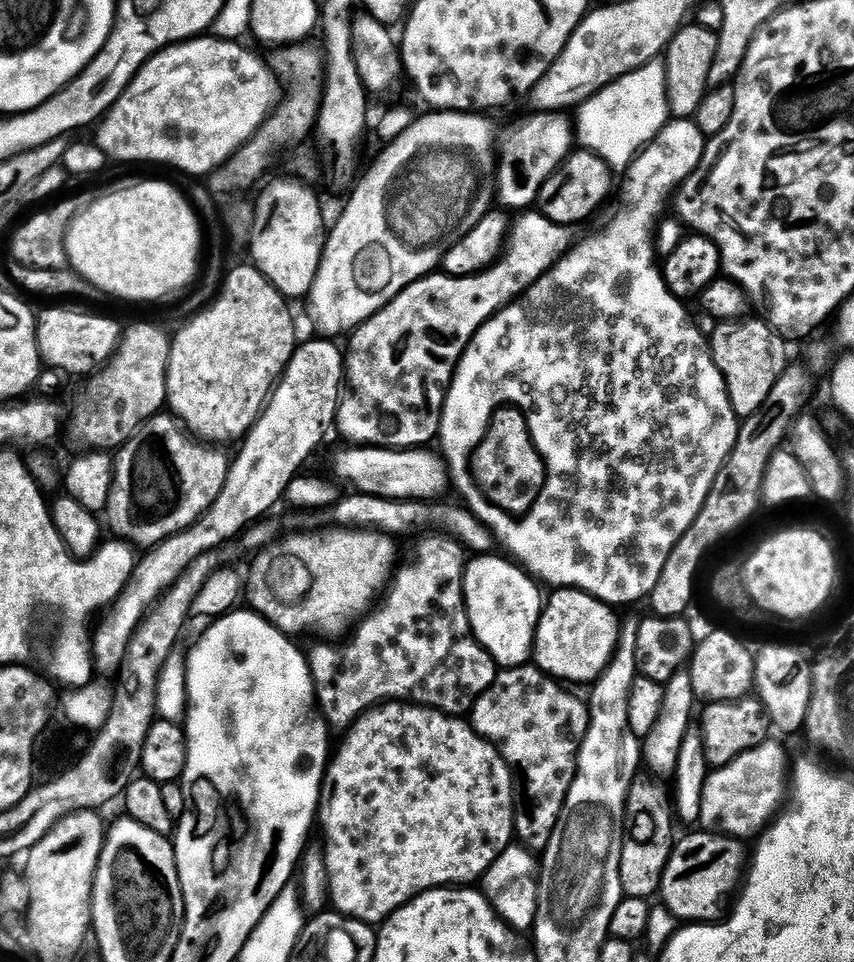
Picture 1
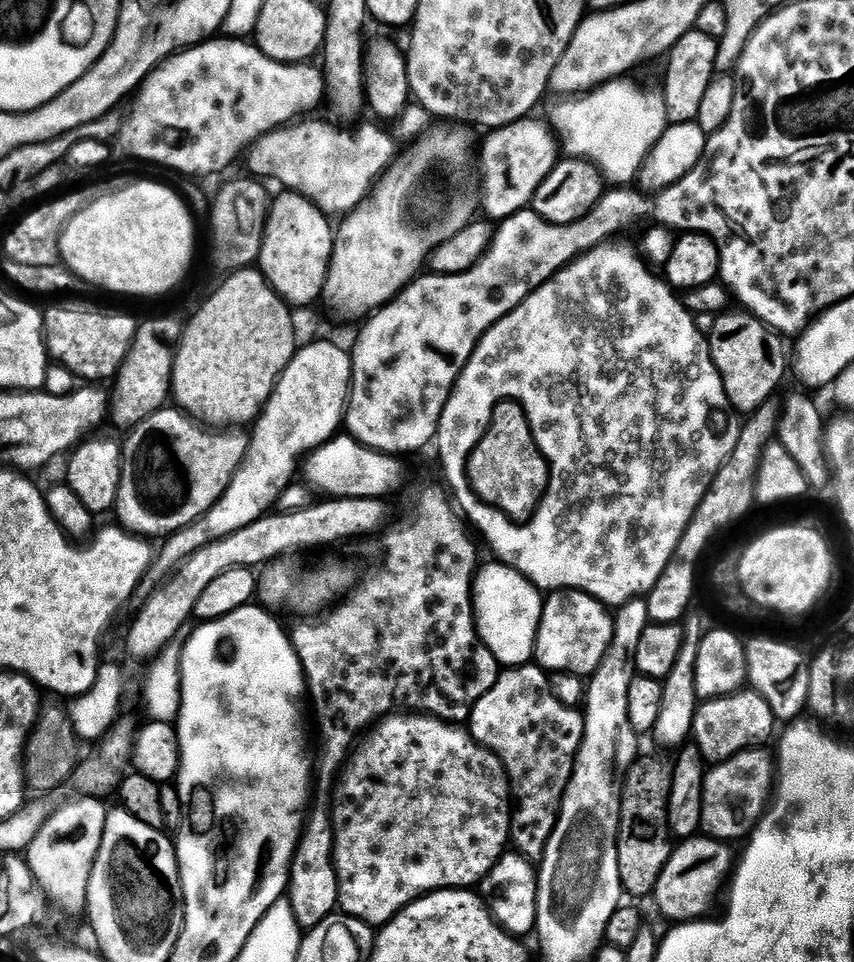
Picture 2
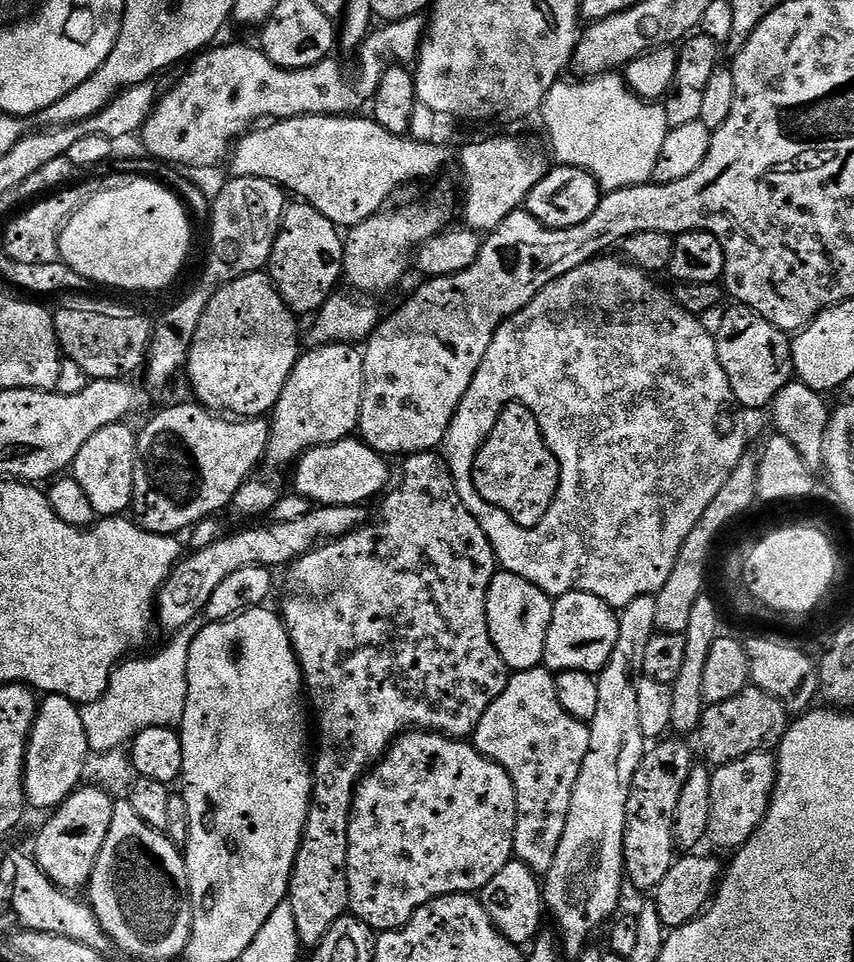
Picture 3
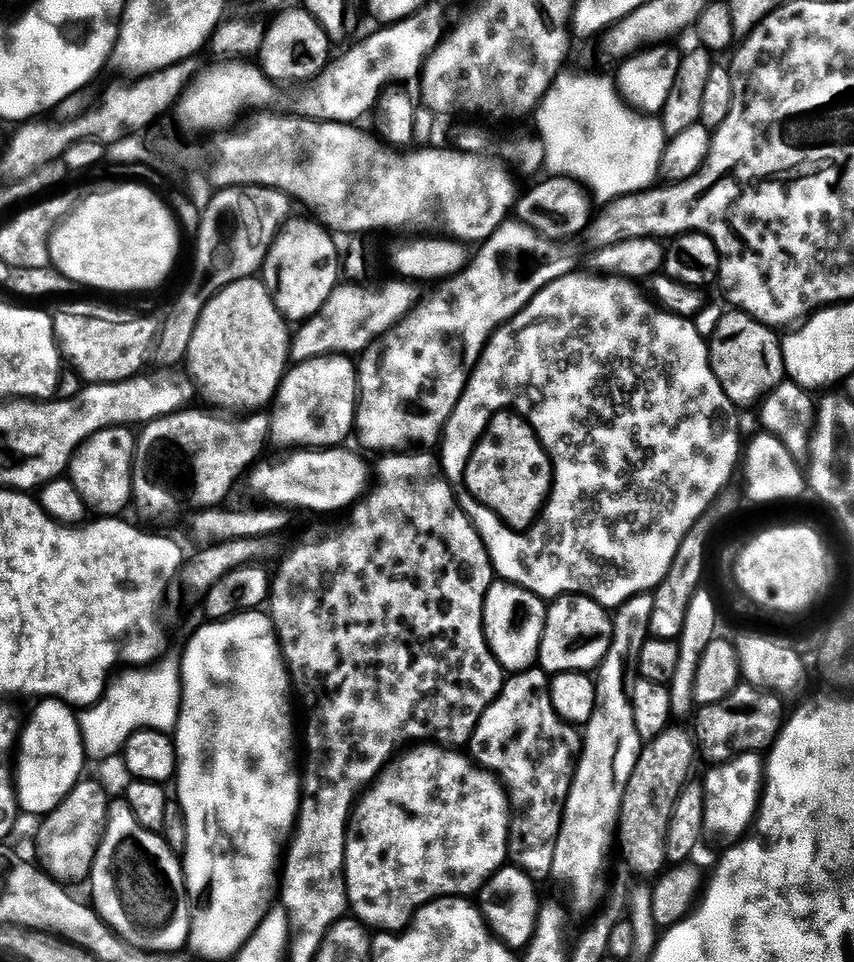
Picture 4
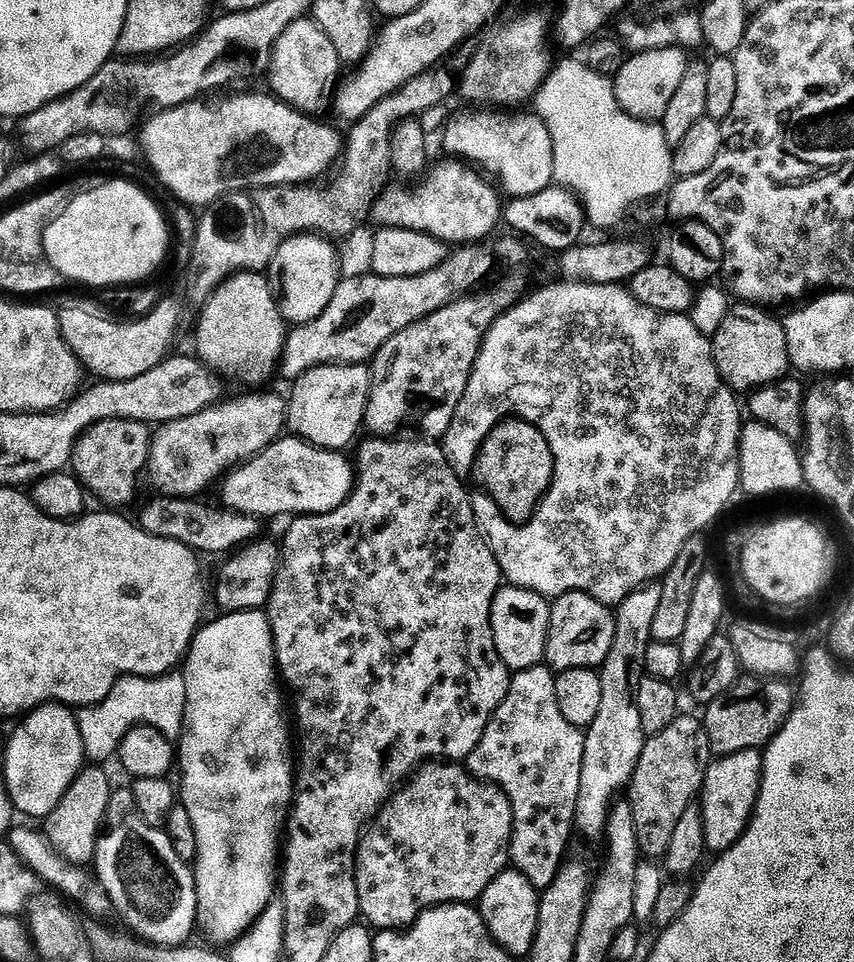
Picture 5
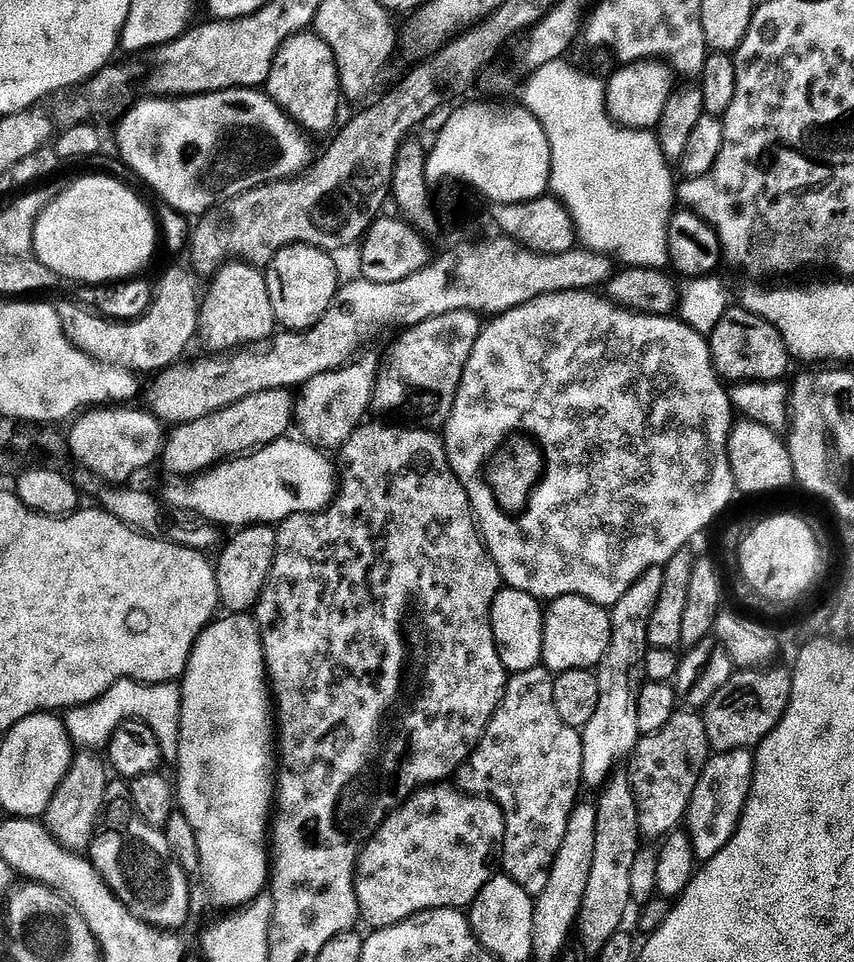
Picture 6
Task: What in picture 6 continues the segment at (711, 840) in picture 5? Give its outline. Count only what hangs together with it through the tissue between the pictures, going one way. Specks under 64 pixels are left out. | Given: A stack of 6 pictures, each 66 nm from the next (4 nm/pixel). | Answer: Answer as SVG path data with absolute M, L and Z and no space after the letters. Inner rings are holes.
M748 750L713 755L704 767L704 773L700 775L698 786L690 798L686 817L686 831L692 837L692 853L697 861L713 860L724 849L726 842L732 840L752 792L753 771L754 756Z

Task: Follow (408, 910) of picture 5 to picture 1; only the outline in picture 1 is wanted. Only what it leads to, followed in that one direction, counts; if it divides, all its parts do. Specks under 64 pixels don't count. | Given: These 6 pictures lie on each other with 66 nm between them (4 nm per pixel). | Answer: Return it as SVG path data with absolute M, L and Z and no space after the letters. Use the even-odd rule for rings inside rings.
M385 702L364 712L343 733L344 741L340 749L331 753L328 768L324 771L324 785L320 788L320 811L318 828L324 831L324 865L328 875L328 898L331 907L341 916L350 920L360 920L364 924L379 926L393 916L403 904L409 904L416 896L432 888L445 886L468 886L479 881L490 870L492 863L513 843L516 831L516 806L518 792L514 787L514 777L502 754L495 744L483 740L467 719L447 716L436 708L425 708L423 704L411 702Z

